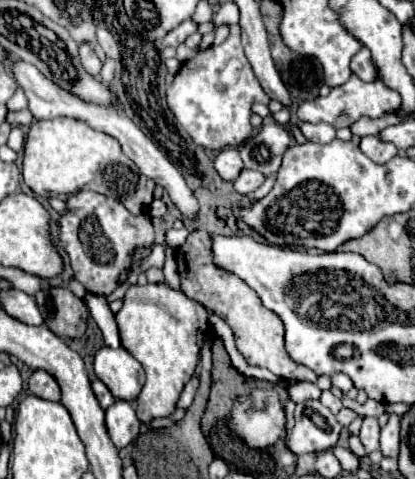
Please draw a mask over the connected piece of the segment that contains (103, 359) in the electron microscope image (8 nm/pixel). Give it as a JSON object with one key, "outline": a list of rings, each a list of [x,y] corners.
{"outline":[[[103,347],[95,355],[95,373],[109,387],[115,399],[135,401],[141,391],[141,363],[125,349]]]}

